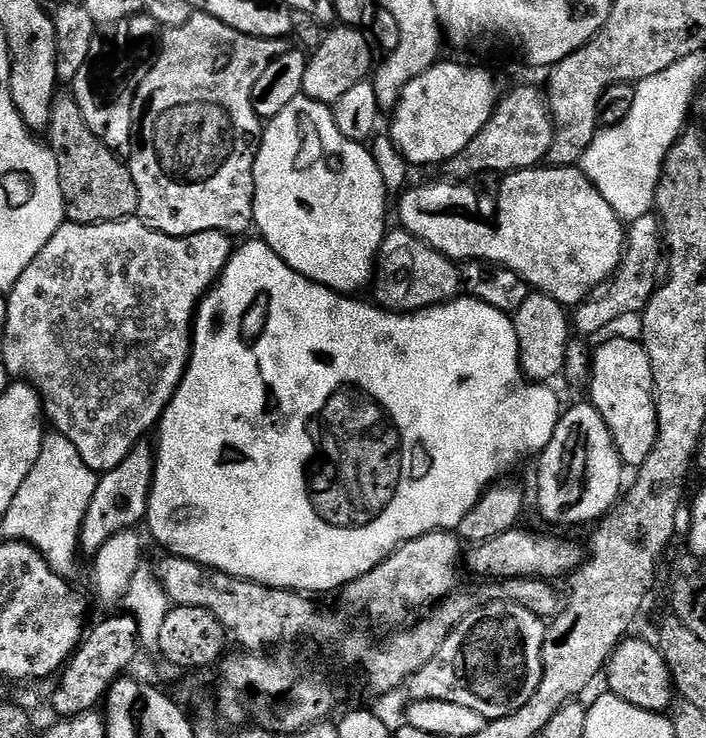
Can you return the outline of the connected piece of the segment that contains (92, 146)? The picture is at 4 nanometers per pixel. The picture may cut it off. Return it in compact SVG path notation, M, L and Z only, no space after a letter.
M60 94L53 100L51 136L50 147L58 162L64 195L64 214L71 223L109 224L139 213L138 190L127 163L101 140L94 138L94 130L86 126L86 118L82 118L75 96Z

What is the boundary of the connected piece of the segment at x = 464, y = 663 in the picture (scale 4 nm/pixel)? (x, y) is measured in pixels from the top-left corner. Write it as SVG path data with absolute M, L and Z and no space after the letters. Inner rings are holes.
M488 602L469 614L442 642L442 650L422 666L406 685L406 692L412 700L433 700L434 702L458 702L470 710L478 710L485 721L506 718L514 710L522 710L538 690L542 682L542 642L544 641L545 621L530 610L507 602ZM520 660L524 664L532 663L532 676L520 669Z

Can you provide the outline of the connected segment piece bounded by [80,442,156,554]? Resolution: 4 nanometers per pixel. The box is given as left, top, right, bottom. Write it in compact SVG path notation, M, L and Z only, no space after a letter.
M141 442L134 446L134 450L130 450L130 454L117 468L103 473L97 479L94 498L90 500L90 510L86 512L84 525L80 531L80 548L83 551L95 554L120 531L135 529L145 523L152 493L152 477L155 474L156 461L153 445Z

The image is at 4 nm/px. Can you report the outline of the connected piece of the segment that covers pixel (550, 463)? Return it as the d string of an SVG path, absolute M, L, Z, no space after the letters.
M591 402L576 404L565 411L554 430L554 438L538 457L540 469L536 472L536 504L540 512L552 524L588 524L599 521L616 507L625 487L626 469L614 446L614 438L598 410Z

